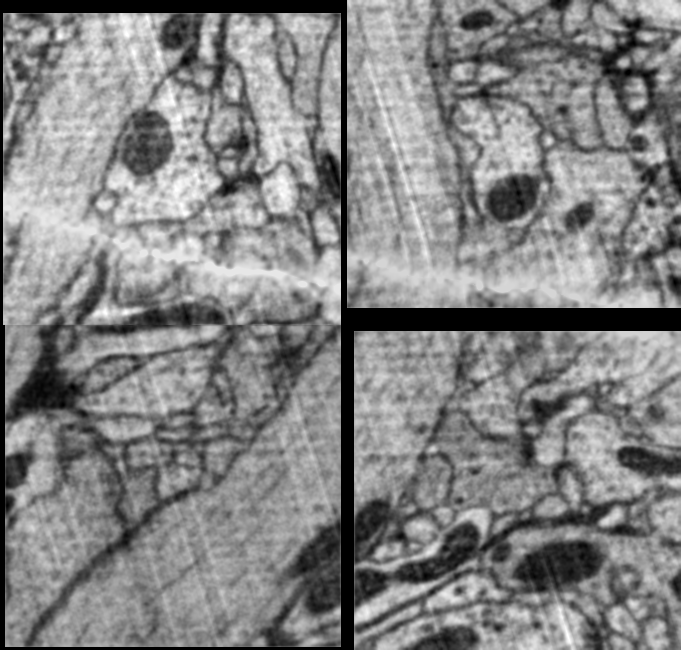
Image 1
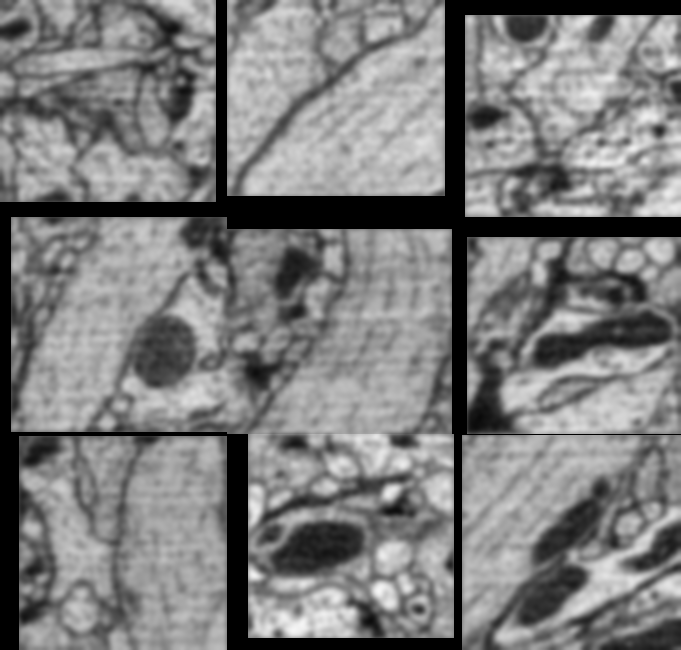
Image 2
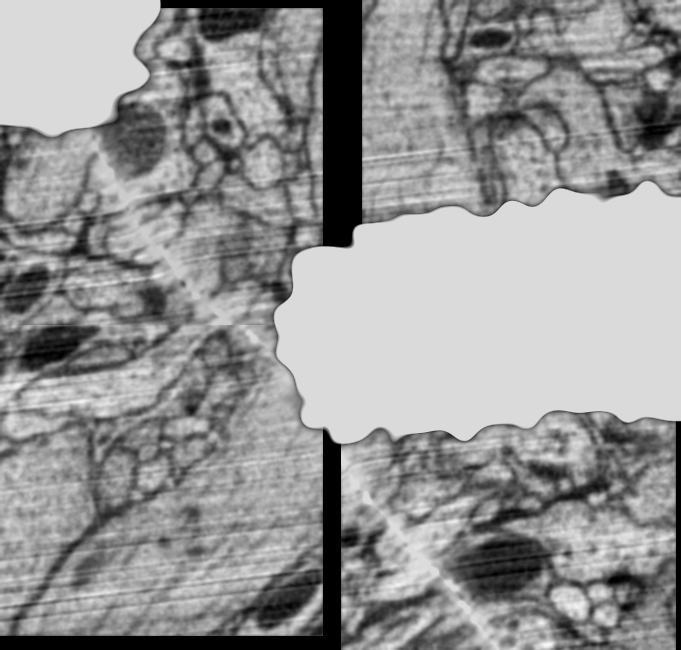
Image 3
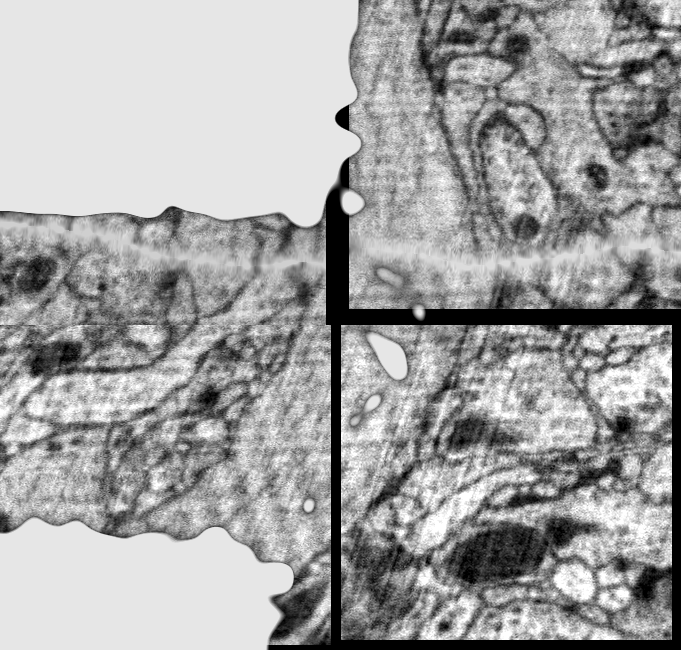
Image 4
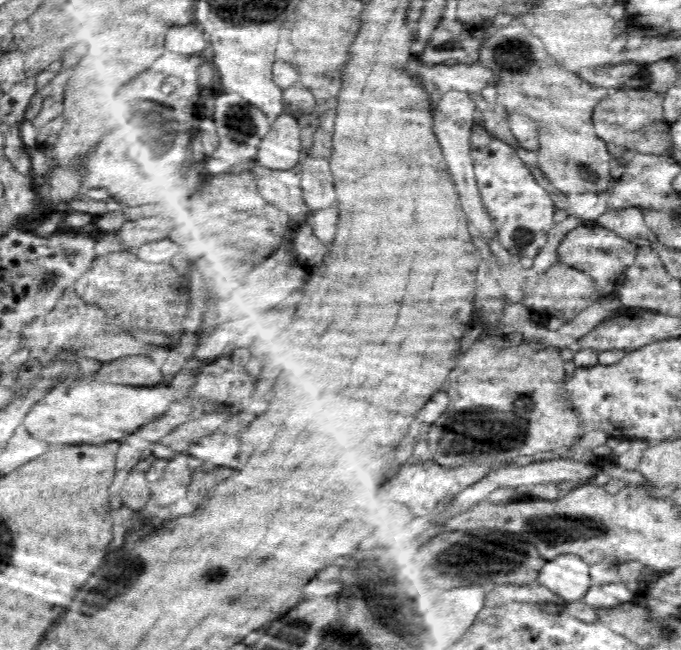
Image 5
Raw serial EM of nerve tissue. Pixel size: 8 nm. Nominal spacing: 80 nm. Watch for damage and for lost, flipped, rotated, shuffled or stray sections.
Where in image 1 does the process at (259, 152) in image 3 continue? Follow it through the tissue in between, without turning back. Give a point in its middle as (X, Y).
(280, 193)

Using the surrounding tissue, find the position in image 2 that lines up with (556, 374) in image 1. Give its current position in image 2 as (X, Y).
(544, 164)

